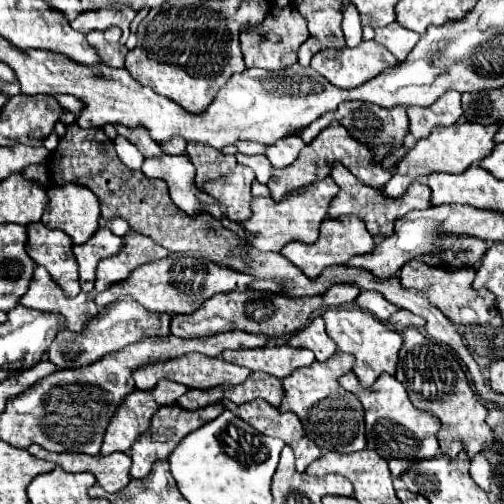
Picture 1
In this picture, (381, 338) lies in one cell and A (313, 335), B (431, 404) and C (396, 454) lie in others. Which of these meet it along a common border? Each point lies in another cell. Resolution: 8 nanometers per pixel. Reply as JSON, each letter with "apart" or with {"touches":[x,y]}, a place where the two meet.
{"A":{"touches":[327,332]},"B":{"touches":[398,353]},"C":{"touches":[373,382]}}

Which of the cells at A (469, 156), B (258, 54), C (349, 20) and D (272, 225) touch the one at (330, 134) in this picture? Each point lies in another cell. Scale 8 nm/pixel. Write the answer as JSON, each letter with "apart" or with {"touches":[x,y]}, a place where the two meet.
{"A":{"touches":[390,177]},"B":"apart","C":"apart","D":{"touches":[297,190]}}

